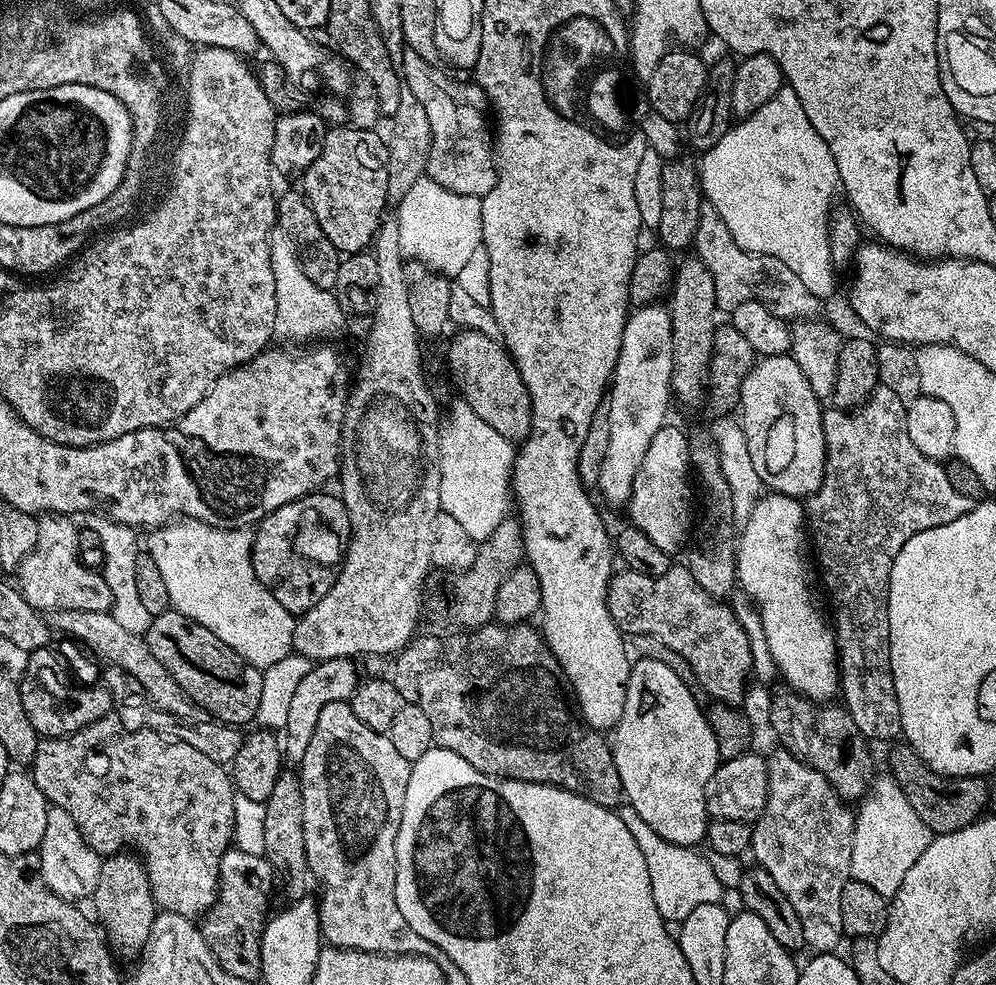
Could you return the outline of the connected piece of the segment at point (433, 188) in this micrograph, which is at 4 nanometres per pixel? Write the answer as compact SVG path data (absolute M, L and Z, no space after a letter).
M427 174L421 176L406 194L399 197L400 209L394 212L394 218L398 222L398 246L400 255L408 260L417 260L426 266L430 266L435 272L441 272L444 276L455 278L458 270L470 259L470 254L483 245L482 238L482 199L478 196L466 194L454 194L454 190L446 190L446 186L438 186Z

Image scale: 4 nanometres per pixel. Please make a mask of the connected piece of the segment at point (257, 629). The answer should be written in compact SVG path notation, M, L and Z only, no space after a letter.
M176 518L147 533L146 555L154 558L162 578L166 582L166 591L170 594L170 602L175 611L186 614L186 618L194 618L210 634L218 634L230 650L234 650L246 662L250 662L261 670L273 666L282 658L293 653L292 631L296 628L297 617L274 598L269 588L254 574L252 565L252 537L248 528L215 528L203 524L200 520Z

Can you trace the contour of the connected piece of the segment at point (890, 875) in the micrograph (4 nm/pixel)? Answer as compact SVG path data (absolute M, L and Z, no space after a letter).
M891 774L883 775L873 775L867 792L859 801L860 809L857 807L854 812L856 825L854 826L854 842L850 850L850 876L858 882L866 882L866 886L878 890L878 894L891 898L896 895L898 886L902 886L902 878L906 878L906 870L910 870L910 866L914 866L914 862L922 858L922 850L926 850L928 843L934 839L934 834L928 829L926 822L918 818L914 806L910 806L906 794L902 794L902 786L898 786L898 782Z

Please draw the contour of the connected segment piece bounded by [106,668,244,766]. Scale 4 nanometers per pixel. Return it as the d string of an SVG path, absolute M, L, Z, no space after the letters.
M112 668L109 673L106 687L112 693L113 705L117 709L124 708L121 712L118 712L118 716L119 719L124 721L129 732L147 730L156 732L159 736L165 738L181 740L190 746L194 746L194 750L202 750L202 754L206 754L206 758L214 758L214 762L225 766L231 765L232 759L236 757L244 741L244 736L239 727L231 724L221 724L211 718L204 718L196 723L182 721L174 714L166 714L155 708L150 702L146 690L142 690L141 684L134 678L127 676L122 669Z

